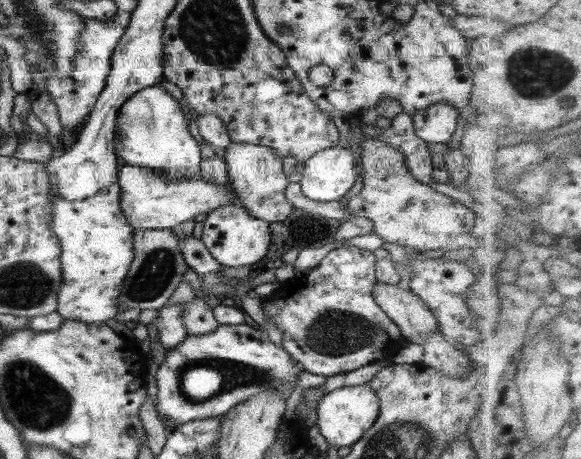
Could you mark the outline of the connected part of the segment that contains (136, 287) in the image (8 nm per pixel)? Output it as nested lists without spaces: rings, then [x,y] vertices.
[[[137,228],[134,230],[133,253],[135,253],[135,258],[122,283],[122,292],[119,295],[121,310],[158,309],[165,305],[188,269],[177,240],[178,237],[170,229]]]

